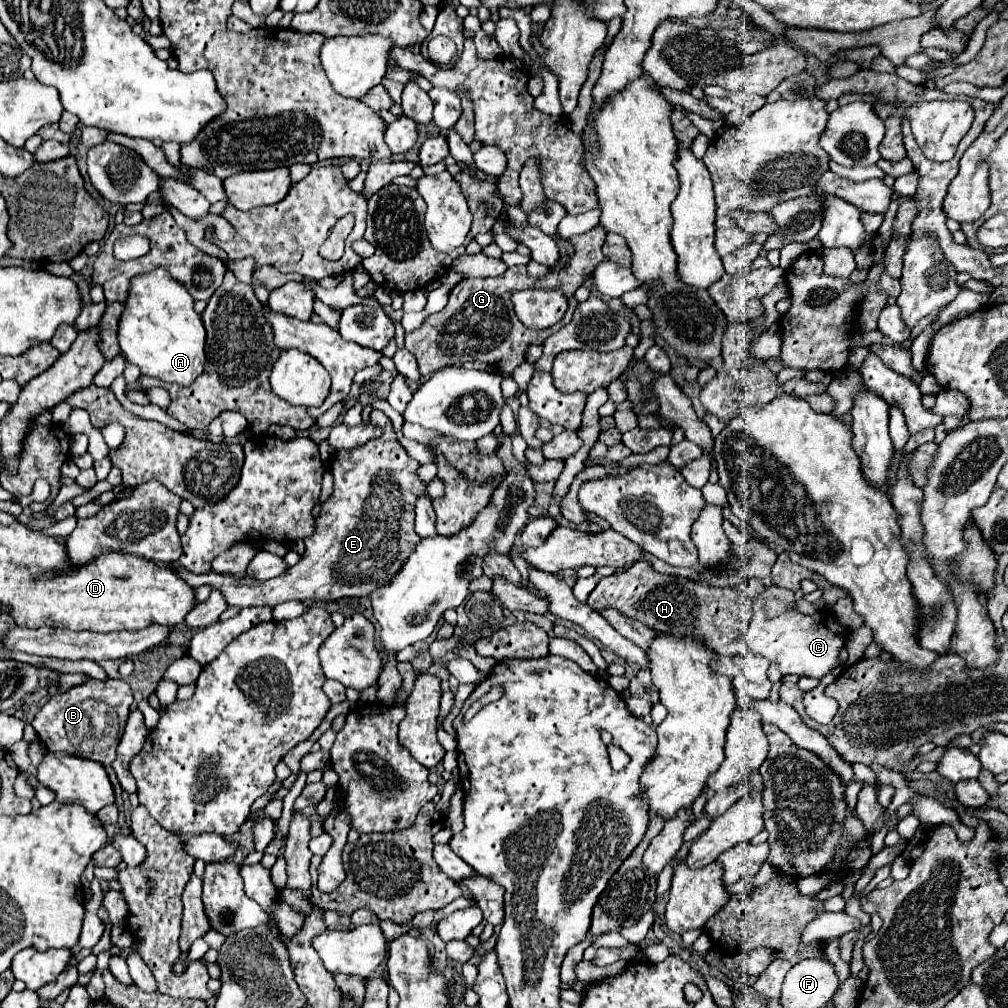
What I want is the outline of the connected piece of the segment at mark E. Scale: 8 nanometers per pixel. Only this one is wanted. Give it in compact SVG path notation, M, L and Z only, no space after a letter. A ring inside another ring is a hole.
M373 410L371 422L383 430L379 438L373 438L367 444L351 448L351 450L339 450L331 458L329 466L333 474L333 494L323 504L317 516L317 530L313 536L305 540L307 550L293 568L289 568L283 576L271 578L267 582L259 582L249 576L245 576L243 580L235 580L233 576L221 576L221 574L215 574L213 570L207 574L191 574L179 562L175 562L173 566L177 568L179 576L193 588L199 588L201 584L211 584L213 588L225 594L231 606L237 606L237 608L245 608L245 606L271 606L273 608L275 604L281 604L287 600L315 602L315 600L339 600L345 596L363 598L375 592L379 584L387 584L387 580L391 580L391 576L399 572L399 568L403 566L403 560L407 560L407 556L411 554L411 548L415 548L415 544L419 542L413 530L415 500L425 492L425 488L423 488L423 480L419 480L417 476L419 462L413 460L407 454L407 450L399 444L393 432L391 420L383 412Z

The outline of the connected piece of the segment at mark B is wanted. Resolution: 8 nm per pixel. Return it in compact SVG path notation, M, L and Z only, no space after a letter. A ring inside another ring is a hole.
M51 672L47 678L47 704L37 712L33 718L33 728L39 734L41 742L47 746L49 752L67 752L79 758L89 758L101 762L103 766L115 760L115 748L121 740L129 706L133 702L133 694L127 682L107 678L95 680L87 676L87 680L79 686L71 686L69 690L59 688L59 672Z

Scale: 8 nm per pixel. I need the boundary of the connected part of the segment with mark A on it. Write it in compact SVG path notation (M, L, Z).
M163 268L135 276L131 282L125 312L119 322L119 346L127 362L141 368L141 374L169 384L187 386L203 372L205 328L193 310L193 300L181 282L175 282Z

